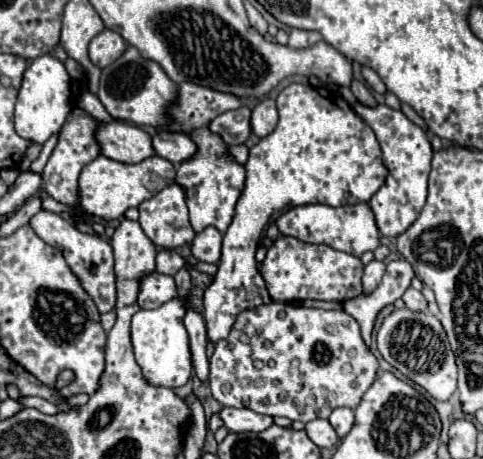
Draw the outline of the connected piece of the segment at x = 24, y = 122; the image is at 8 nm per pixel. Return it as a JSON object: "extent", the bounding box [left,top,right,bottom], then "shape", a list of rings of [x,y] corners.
{"extent":[16,54,72,144],"shape":[[[52,54],[38,56],[36,60],[30,62],[28,70],[24,72],[22,88],[18,92],[18,102],[16,102],[16,134],[22,136],[24,140],[30,140],[32,144],[44,144],[52,134],[56,134],[68,112],[72,110],[72,80],[60,60],[56,60]]]}

